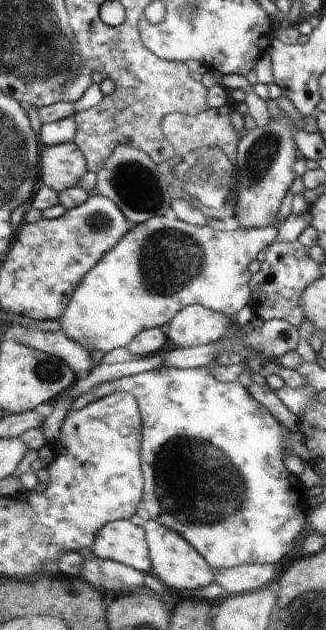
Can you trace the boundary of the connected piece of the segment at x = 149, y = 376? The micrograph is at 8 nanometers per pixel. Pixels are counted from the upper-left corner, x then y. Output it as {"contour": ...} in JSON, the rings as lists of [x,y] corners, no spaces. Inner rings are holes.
{"contour":[[[162,366],[124,379],[114,379],[78,397],[67,415],[119,391],[133,393],[139,398],[143,413],[144,506],[152,519],[184,534],[217,572],[242,564],[274,565],[294,549],[294,541],[300,537],[304,525],[304,509],[300,509],[302,481],[284,467],[283,459],[292,452],[309,461],[300,431],[286,431],[262,404],[244,391],[241,380],[220,381],[211,368]]]}

